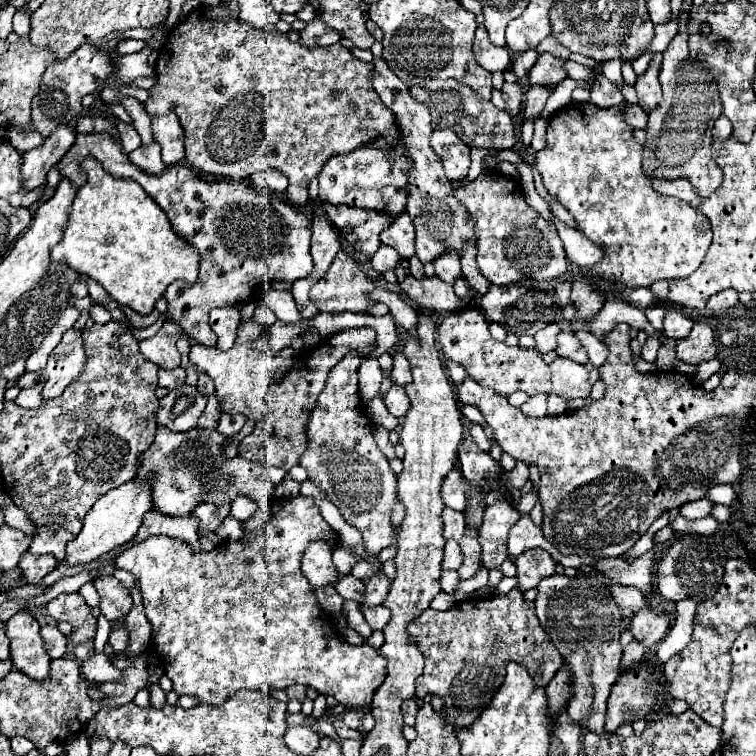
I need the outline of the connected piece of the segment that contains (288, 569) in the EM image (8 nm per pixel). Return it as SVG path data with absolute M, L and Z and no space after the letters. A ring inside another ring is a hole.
M296 496L296 498L288 498L288 500L278 500L278 512L276 510L258 510L252 518L248 518L244 522L244 538L236 540L236 542L224 542L218 544L214 550L210 552L202 552L202 554L194 554L190 550L190 546L186 542L174 540L174 538L164 538L164 536L156 536L156 538L148 538L132 548L128 548L126 552L122 552L116 560L118 568L124 568L128 572L132 572L142 588L142 596L144 596L144 610L146 610L146 618L152 624L152 644L156 648L156 652L160 654L160 658L164 660L164 668L166 668L166 676L174 682L174 692L178 696L182 694L190 694L190 696L198 696L204 702L210 704L220 704L224 702L224 698L232 696L236 690L240 688L250 688L250 690L262 690L264 686L268 688L276 688L276 690L286 690L292 684L304 684L304 686L312 686L322 694L332 694L342 706L346 708L362 708L368 706L372 702L374 692L378 690L378 686L384 682L386 678L386 666L384 666L384 658L380 658L378 650L374 650L368 644L360 644L360 646L352 646L346 640L340 640L332 630L332 620L324 616L324 612L320 610L316 598L312 596L312 586L308 584L308 580L304 578L304 574L300 572L300 558L304 554L304 546L308 546L308 542L312 540L328 540L332 534L332 528L326 524L326 520L320 516L320 510L314 506L312 498L304 498L304 496Z

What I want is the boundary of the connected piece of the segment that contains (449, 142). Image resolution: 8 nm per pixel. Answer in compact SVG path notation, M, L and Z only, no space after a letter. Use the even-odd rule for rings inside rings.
M434 130L430 146L438 154L448 180L460 180L468 176L470 148L452 130Z

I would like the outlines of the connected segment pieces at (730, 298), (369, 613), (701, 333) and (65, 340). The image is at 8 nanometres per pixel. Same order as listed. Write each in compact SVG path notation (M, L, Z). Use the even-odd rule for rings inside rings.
M724 290L724 292L720 292L708 300L710 310L726 310L726 308L732 308L736 304L738 304L738 292L736 290Z
M386 606L364 608L364 610L362 610L362 614L364 614L366 622L372 626L372 630L382 630L382 628L388 624L388 618L390 618L390 614L388 614Z
M696 322L690 336L676 342L676 358L686 364L700 364L716 358L714 330L706 322Z
M70 328L64 332L60 344L52 350L48 356L46 368L38 372L26 372L20 380L20 388L30 388L36 384L42 384L42 394L44 398L56 398L66 386L70 386L80 372L84 370L86 354L82 346L82 332L76 328Z

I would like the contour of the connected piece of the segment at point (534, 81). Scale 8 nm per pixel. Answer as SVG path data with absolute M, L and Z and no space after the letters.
M544 52L540 54L538 62L532 66L532 70L528 72L528 84L530 86L546 86L546 88L554 88L558 82L562 82L566 78L564 72L564 60Z

